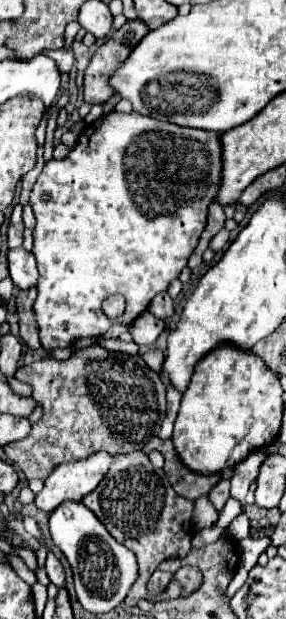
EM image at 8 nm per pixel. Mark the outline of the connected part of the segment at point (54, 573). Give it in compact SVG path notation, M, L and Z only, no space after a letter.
M48 552L48 558L46 558L46 572L48 572L48 578L52 584L56 584L58 588L64 586L64 568L52 552Z

